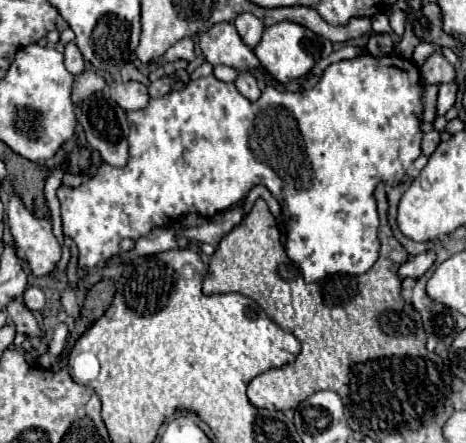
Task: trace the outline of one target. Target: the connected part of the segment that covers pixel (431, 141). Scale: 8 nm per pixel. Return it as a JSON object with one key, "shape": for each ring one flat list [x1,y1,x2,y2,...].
{"shape":[[437,130,427,132,427,134,423,136,423,142,421,142,421,150,423,150,423,154,429,158,429,156,435,152,435,148,439,146,439,142,441,142,441,134,439,134]]}

